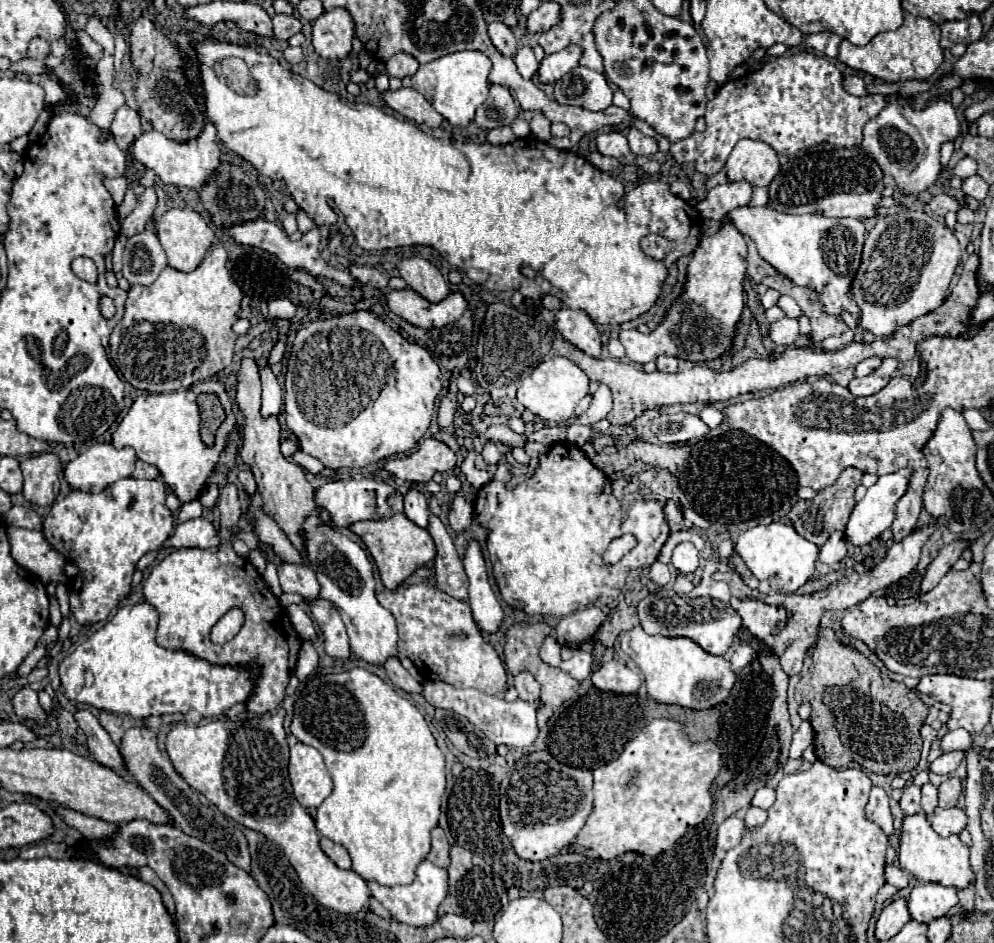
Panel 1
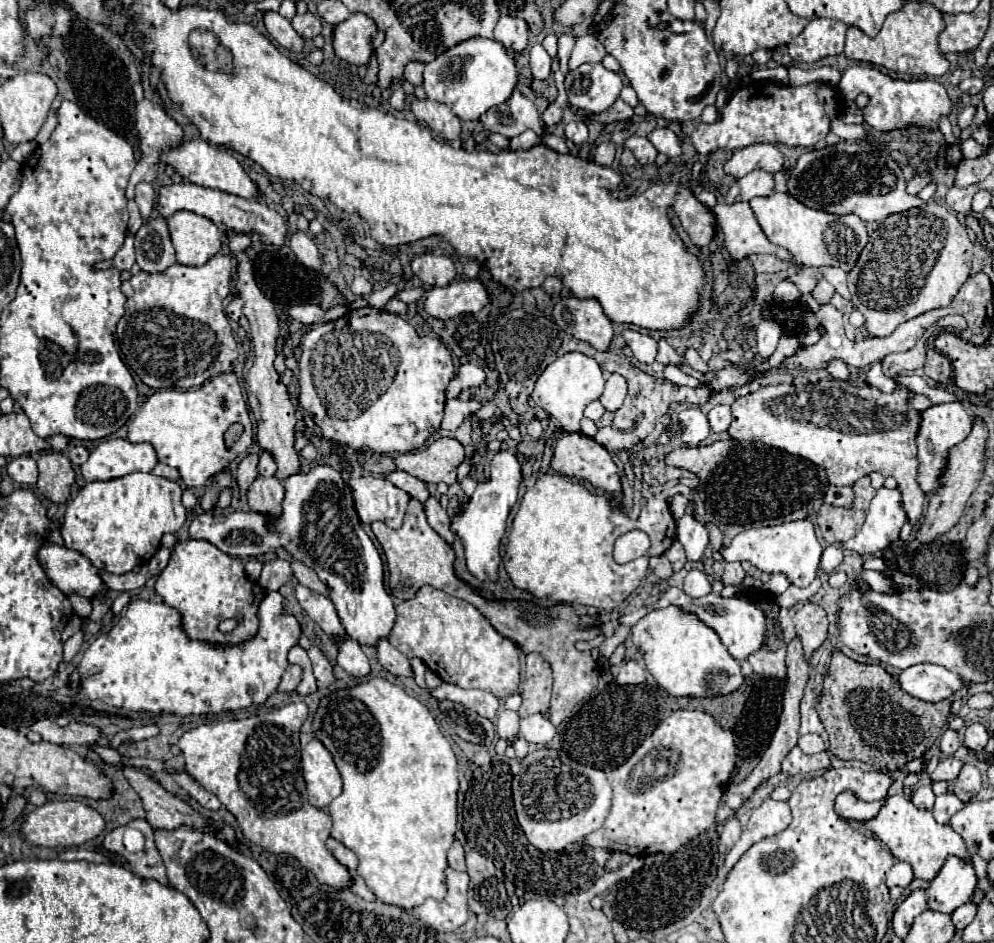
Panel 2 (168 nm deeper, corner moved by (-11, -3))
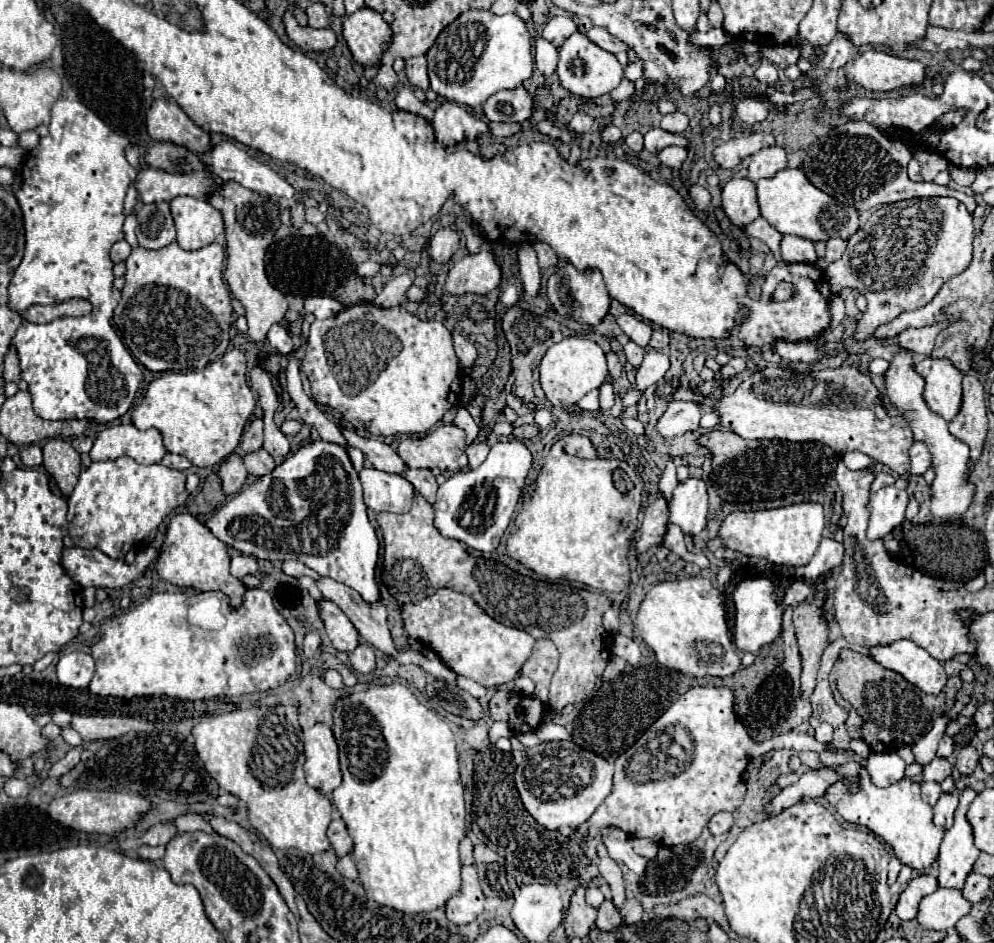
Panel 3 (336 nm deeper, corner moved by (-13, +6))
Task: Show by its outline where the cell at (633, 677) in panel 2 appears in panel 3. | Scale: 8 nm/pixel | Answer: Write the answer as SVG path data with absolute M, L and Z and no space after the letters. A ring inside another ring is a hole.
M621 634L613 636L613 654L621 656L623 660L627 660L633 666L637 666L639 660L641 660L639 644L635 644L635 640L631 640L627 636L621 636Z

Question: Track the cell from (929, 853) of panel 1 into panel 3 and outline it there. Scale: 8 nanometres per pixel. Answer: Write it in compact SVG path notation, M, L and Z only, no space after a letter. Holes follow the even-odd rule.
M847 762L847 764L839 766L839 770L845 776L859 774L861 776L861 792L849 794L847 786L843 782L837 782L835 786L831 786L825 794L825 800L829 800L829 804L837 810L837 814L841 814L841 818L851 824L867 826L871 832L881 836L895 850L895 856L903 864L907 864L911 868L919 868L919 870L929 868L937 860L937 850L945 836L945 828L935 826L931 806L921 800L919 784L913 782L911 778L903 778L897 784L891 784L887 788L877 788L869 782L865 768L859 766L857 762Z

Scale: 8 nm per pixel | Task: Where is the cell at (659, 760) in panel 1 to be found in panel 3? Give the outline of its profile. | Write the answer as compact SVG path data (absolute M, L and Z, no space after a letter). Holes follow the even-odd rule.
M691 688L625 752L615 760L613 792L589 818L589 836L601 836L605 826L617 826L629 836L649 838L663 846L677 846L699 838L711 816L717 812L733 812L745 796L741 772L755 756L767 754L781 746L781 738L757 744L749 738L743 724L733 712L733 692L729 688Z

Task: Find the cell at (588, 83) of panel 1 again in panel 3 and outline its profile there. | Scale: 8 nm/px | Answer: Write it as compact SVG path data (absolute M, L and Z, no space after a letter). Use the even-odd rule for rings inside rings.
M575 32L561 46L557 74L563 88L581 98L601 98L603 94L609 94L613 88L617 88L619 82L623 80L623 68L617 62L617 58L611 52L605 52L593 42L589 42L581 32Z

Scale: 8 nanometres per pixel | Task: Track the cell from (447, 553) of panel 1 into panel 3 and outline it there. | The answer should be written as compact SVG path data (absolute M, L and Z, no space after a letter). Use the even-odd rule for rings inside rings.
M405 468L403 476L415 486L415 490L417 490L429 504L435 502L437 482L435 482L435 476L431 474L431 470L411 470L411 468Z

